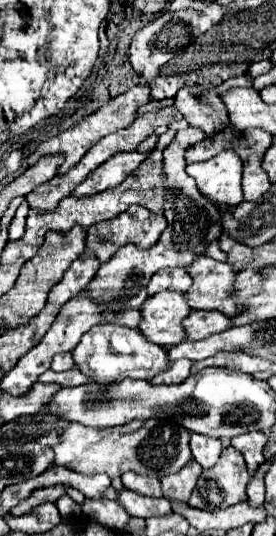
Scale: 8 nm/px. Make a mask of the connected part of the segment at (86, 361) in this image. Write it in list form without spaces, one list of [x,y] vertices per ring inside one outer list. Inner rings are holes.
[[[95,325],[91,327],[79,341],[79,345],[73,349],[73,357],[77,367],[81,367],[81,373],[85,373],[91,381],[107,385],[113,381],[121,381],[125,377],[131,379],[153,379],[153,375],[159,375],[169,367],[169,357],[165,355],[165,347],[159,347],[151,341],[147,341],[137,329],[129,329],[123,325]]]

